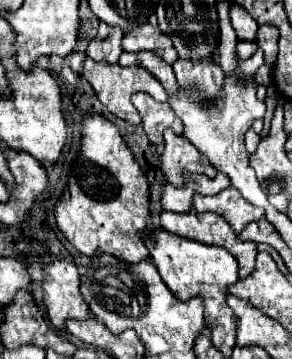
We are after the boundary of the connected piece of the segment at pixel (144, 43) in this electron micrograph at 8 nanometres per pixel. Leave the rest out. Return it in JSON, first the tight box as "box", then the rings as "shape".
{"box":[123,23,177,65],"shape":[[[149,23],[129,31],[123,37],[123,51],[127,51],[127,53],[151,51],[151,53],[157,53],[169,65],[173,65],[177,61],[177,51],[173,49],[171,39],[167,39],[167,35],[163,35],[157,27],[149,25]]]}

